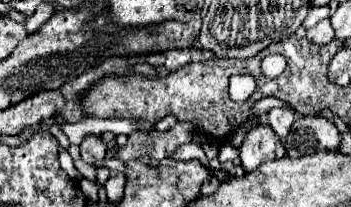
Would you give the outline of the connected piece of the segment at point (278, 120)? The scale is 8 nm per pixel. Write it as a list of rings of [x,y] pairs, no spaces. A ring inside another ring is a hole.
[[[270,109],[268,111],[268,125],[276,131],[278,137],[286,137],[290,127],[294,123],[294,111],[292,109]]]

